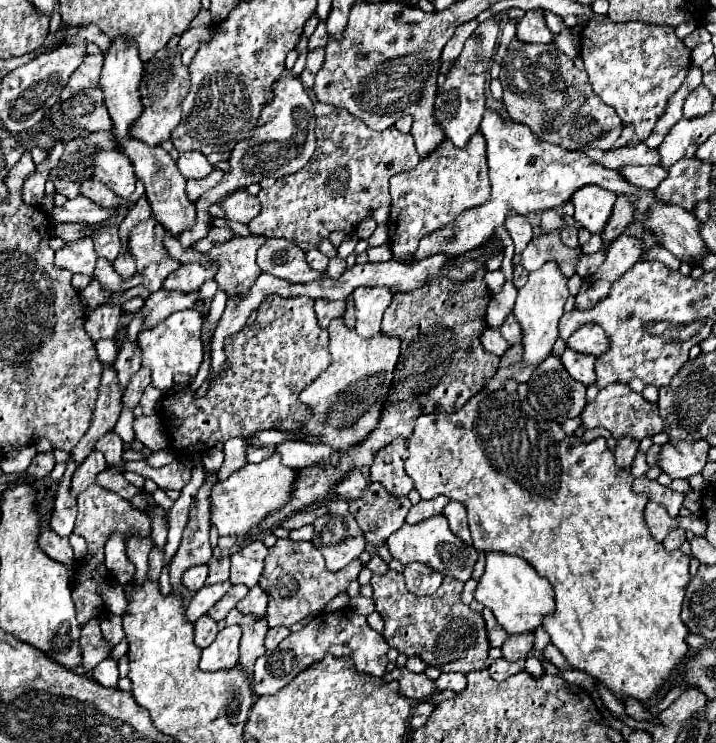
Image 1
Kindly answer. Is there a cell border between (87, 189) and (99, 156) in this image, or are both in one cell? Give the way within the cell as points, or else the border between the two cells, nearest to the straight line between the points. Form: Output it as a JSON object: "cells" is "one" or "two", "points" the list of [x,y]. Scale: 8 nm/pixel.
{"cells":"two","points":[[93,178],[96,179],[96,181],[102,182],[104,185],[107,185],[116,195],[122,197],[122,199],[125,201]]}

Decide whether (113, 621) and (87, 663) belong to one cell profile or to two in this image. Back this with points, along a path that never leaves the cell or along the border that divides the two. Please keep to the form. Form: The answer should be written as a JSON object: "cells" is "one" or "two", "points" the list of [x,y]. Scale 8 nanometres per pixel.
{"cells":"two","points":[[99,619],[100,629],[102,631],[103,637],[105,638],[105,641],[107,641],[111,645],[111,647],[113,647]]}

